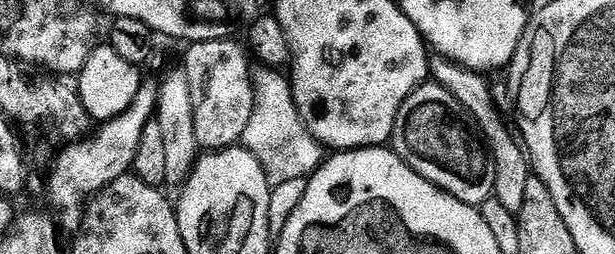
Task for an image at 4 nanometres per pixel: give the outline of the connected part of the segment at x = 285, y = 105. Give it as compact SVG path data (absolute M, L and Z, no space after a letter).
M258 64L252 70L255 103L243 138L244 148L261 164L270 186L288 183L291 179L306 179L323 164L323 146L309 134L297 110L290 78L283 73L265 64Z

